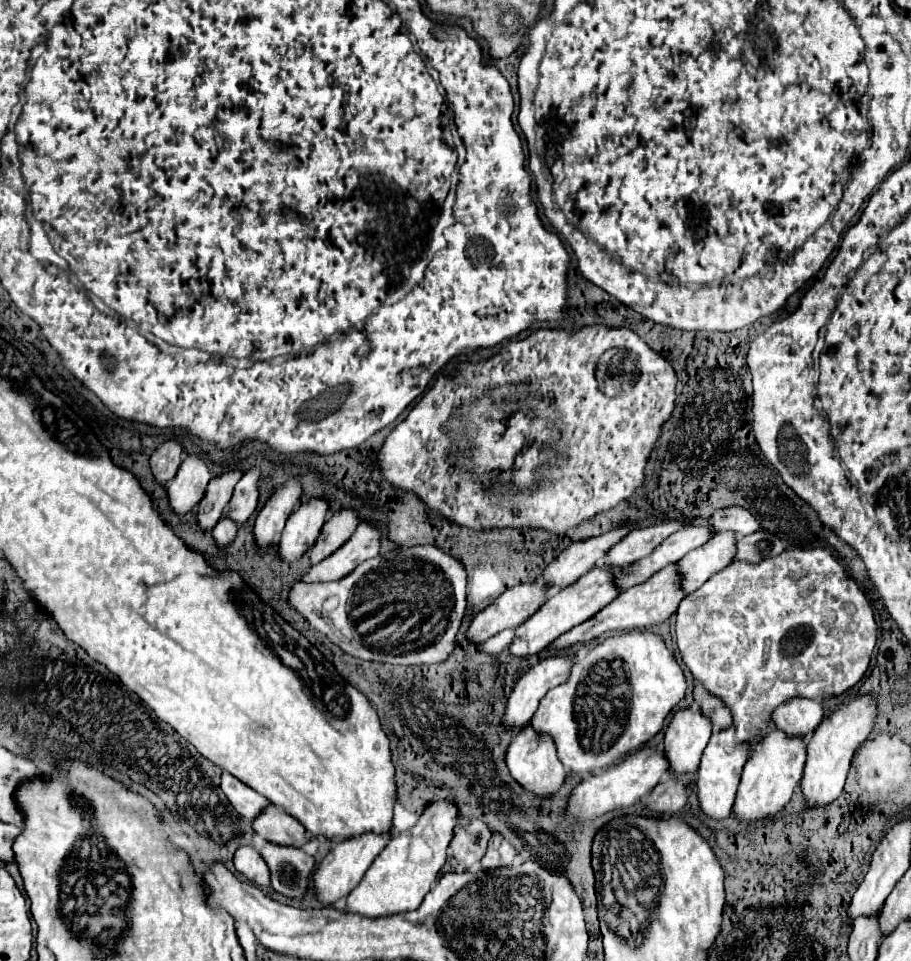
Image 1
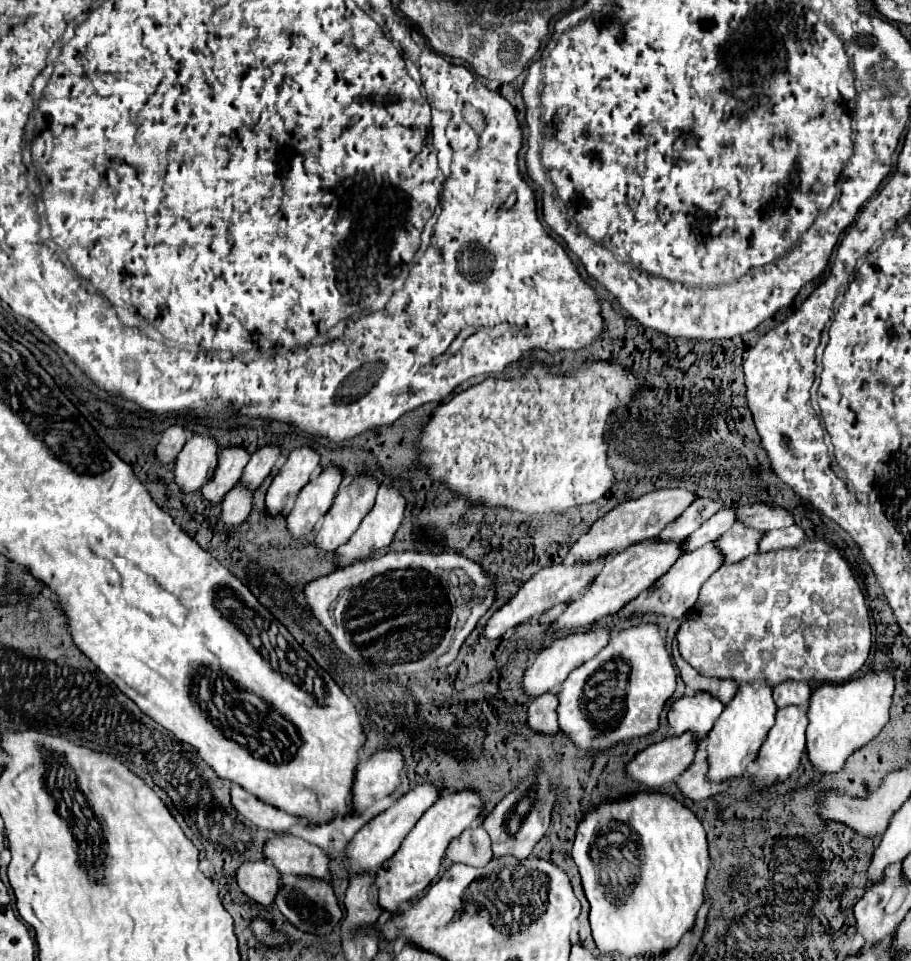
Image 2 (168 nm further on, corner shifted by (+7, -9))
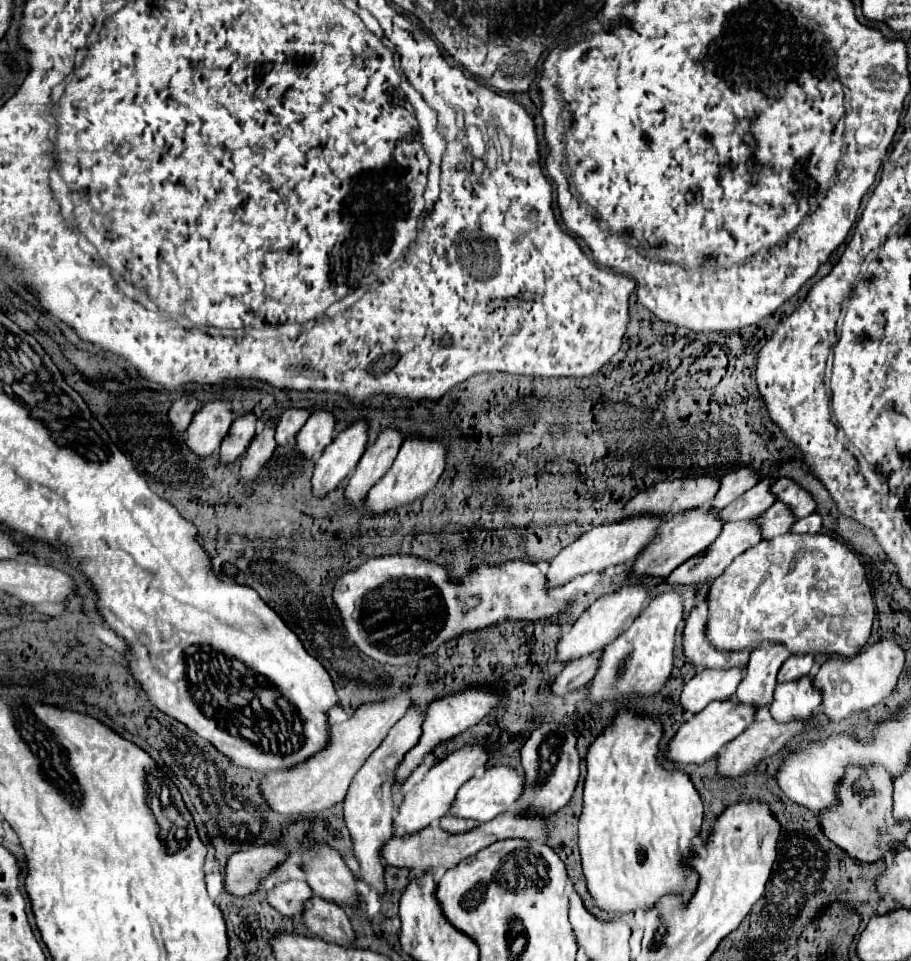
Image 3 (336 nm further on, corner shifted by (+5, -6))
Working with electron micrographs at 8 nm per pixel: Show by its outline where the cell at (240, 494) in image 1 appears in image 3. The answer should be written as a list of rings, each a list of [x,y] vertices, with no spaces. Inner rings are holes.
[[[288,409],[282,413],[278,425],[276,425],[276,447],[282,447],[286,443],[292,443],[296,433],[302,429],[302,425],[308,419],[308,411],[306,409]]]

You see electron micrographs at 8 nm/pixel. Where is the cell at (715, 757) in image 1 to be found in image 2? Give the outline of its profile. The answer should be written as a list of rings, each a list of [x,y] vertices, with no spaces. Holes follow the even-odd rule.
[[[742,684],[738,688],[736,696],[730,700],[730,704],[724,708],[710,734],[706,736],[710,780],[728,780],[730,776],[742,776],[746,772],[748,764],[752,764],[752,760],[758,756],[758,750],[766,734],[774,726],[774,714],[776,704],[770,686],[754,688],[752,684]]]

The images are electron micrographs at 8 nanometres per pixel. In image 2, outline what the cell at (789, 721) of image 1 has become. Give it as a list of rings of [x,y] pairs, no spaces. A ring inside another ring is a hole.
[[[788,680],[774,686],[774,702],[778,708],[790,706],[790,704],[806,708],[810,694],[812,694],[812,688],[806,680]]]

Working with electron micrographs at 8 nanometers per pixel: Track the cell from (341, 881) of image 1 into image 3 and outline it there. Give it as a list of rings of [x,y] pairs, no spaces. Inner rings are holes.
[[[462,747],[448,757],[444,757],[440,763],[436,763],[424,779],[404,795],[402,803],[398,805],[398,815],[392,819],[392,835],[402,837],[402,835],[412,835],[416,831],[422,831],[424,827],[436,823],[440,817],[448,813],[450,803],[456,797],[456,791],[470,779],[474,777],[480,769],[486,767],[488,753],[484,747]]]

